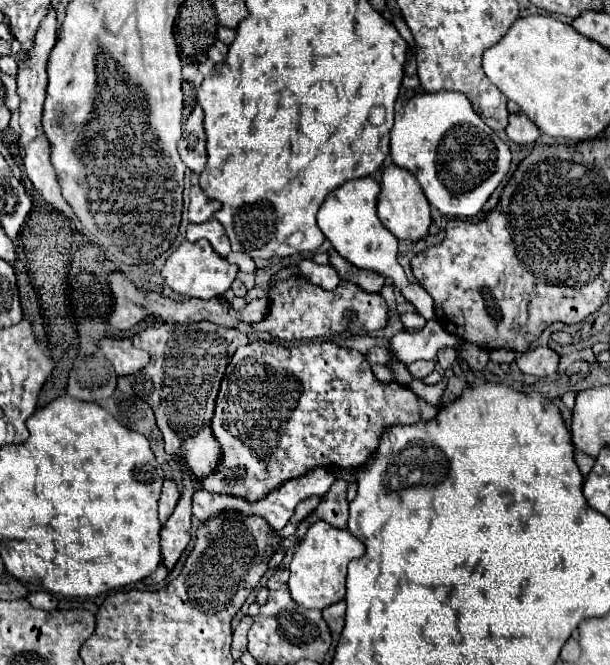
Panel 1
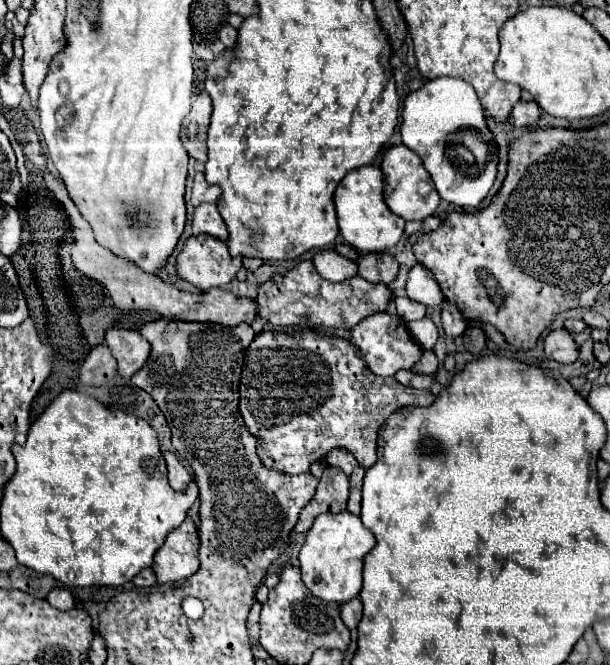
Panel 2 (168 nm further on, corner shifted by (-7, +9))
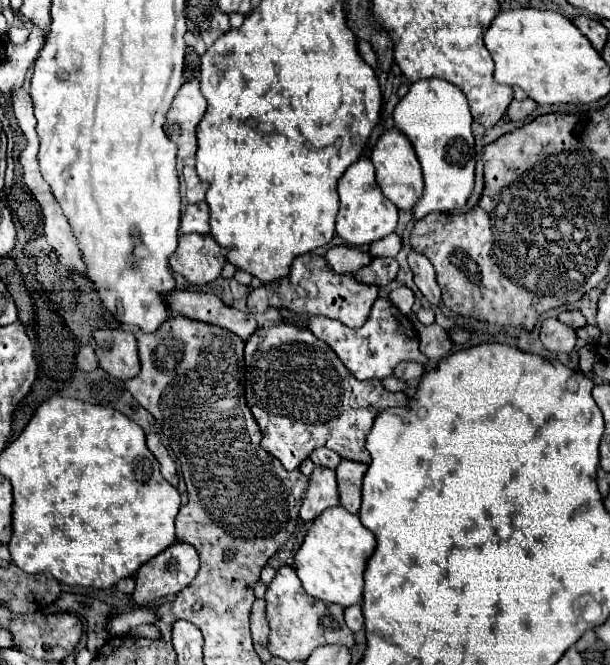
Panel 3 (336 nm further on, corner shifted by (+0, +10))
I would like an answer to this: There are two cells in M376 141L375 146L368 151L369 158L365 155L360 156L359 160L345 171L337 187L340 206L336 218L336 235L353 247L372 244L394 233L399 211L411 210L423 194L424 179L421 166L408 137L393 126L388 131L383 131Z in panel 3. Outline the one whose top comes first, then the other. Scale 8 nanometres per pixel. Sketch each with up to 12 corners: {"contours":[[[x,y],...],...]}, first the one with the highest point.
{"contours":[[[395,126],[368,153],[381,192],[411,210],[424,187],[411,141]],[[362,155],[339,180],[336,235],[363,247],[394,233],[400,209]]]}

